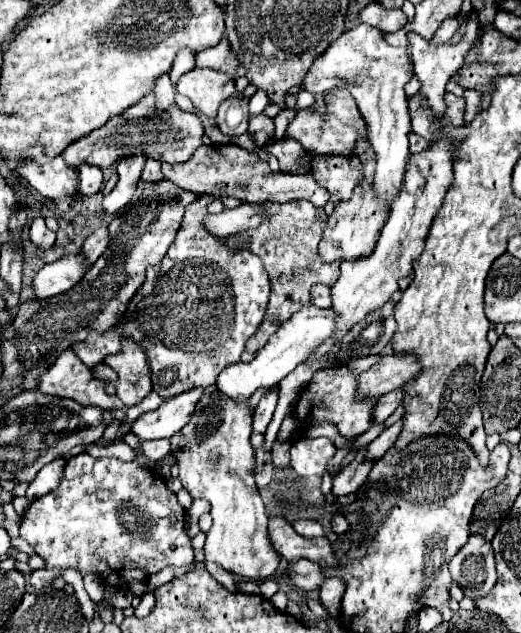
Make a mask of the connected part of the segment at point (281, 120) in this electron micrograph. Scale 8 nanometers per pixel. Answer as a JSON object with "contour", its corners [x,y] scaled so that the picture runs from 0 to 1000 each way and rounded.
{"contour":[[[541,172],[541,175],[537,175],[530,185],[526,185],[526,197],[530,197],[526,210],[530,210],[530,216],[541,216],[541,213],[545,213],[549,201],[553,201],[553,194],[557,194],[557,188],[560,188],[564,182],[568,182],[568,179],[564,179],[564,172],[560,172],[560,175]]]}

